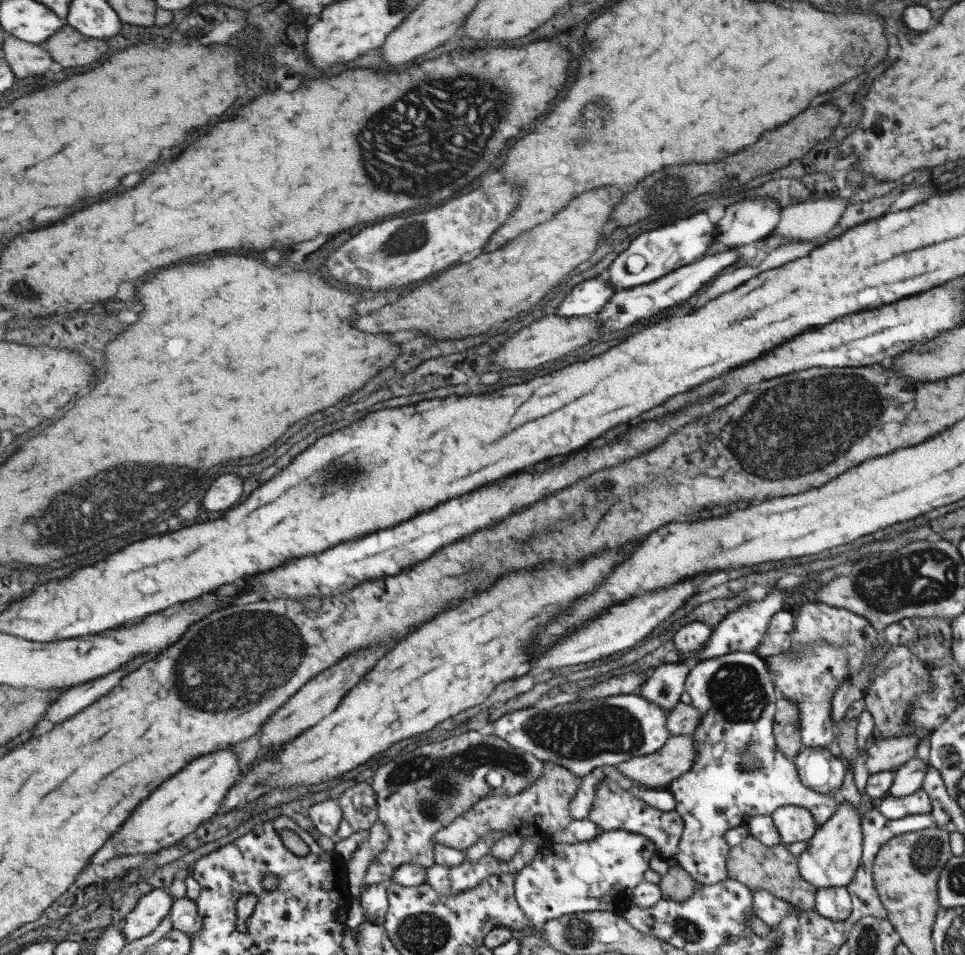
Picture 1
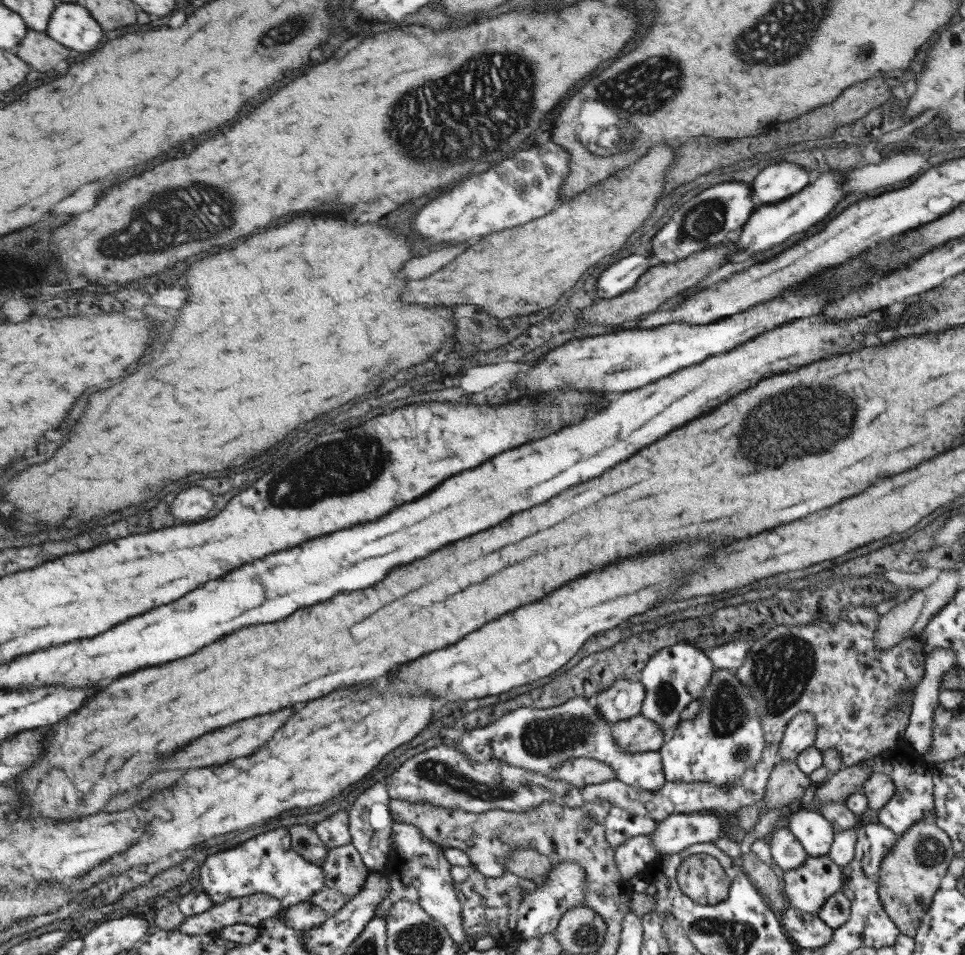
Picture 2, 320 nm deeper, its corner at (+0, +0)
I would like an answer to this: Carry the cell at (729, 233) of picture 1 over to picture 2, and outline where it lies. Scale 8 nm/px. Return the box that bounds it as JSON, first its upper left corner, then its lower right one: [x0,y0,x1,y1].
[750,162,810,208]

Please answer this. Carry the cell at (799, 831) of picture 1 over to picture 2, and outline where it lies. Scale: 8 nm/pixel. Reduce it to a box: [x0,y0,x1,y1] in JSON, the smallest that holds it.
[783,802,834,856]

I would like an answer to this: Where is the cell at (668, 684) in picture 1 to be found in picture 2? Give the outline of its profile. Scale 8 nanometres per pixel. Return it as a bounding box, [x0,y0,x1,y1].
[592,680,644,723]

